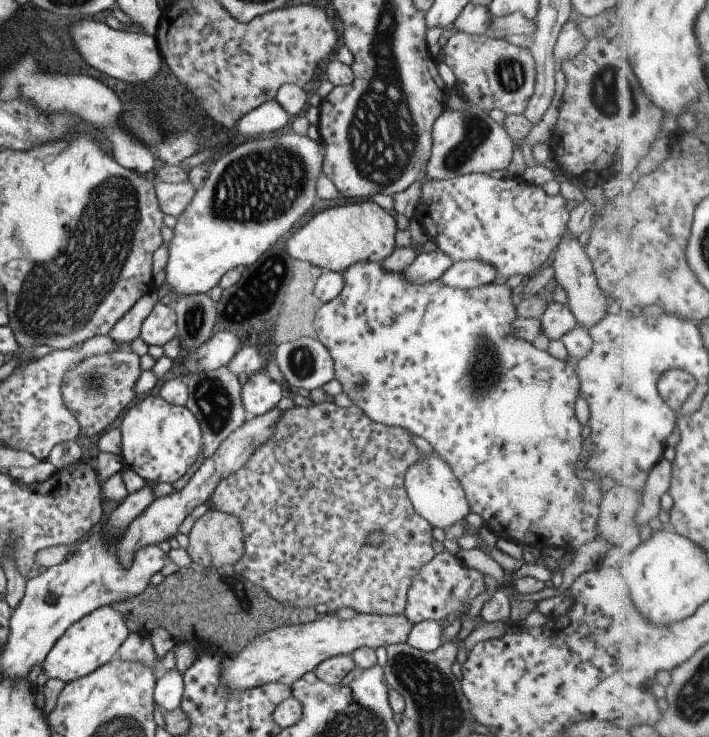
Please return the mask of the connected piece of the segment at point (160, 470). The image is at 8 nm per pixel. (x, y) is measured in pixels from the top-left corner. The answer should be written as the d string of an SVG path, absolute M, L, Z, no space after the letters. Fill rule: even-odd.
M157 391L150 393L148 398L124 412L119 428L122 432L120 456L124 464L144 480L153 483L172 485L173 482L184 478L192 470L196 460L207 450L197 416L187 406L166 402Z

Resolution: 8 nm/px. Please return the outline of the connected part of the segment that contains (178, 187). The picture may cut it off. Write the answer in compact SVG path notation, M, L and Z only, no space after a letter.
M154 181L155 196L164 215L178 217L191 202L196 190L189 183L162 183Z

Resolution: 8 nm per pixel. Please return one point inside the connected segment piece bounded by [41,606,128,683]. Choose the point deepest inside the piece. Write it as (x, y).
(94, 640)

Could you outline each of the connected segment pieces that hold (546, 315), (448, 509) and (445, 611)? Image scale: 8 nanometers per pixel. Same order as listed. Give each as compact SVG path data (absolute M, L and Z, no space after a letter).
M552 302L539 319L541 323L541 334L550 341L561 341L561 339L574 328L578 327L578 320L573 316L568 306Z
M436 450L430 456L421 451L418 454L419 459L407 469L404 482L407 498L416 513L434 528L445 529L446 526L469 521L471 515L467 495L450 464L446 463Z
M445 550L432 558L428 564L424 564L416 578L412 580L408 588L407 605L404 616L408 622L416 624L422 620L444 620L448 616L455 616L455 612L465 613L469 610L470 600L476 596L482 596L488 588L484 581L484 574L469 568L455 554Z

